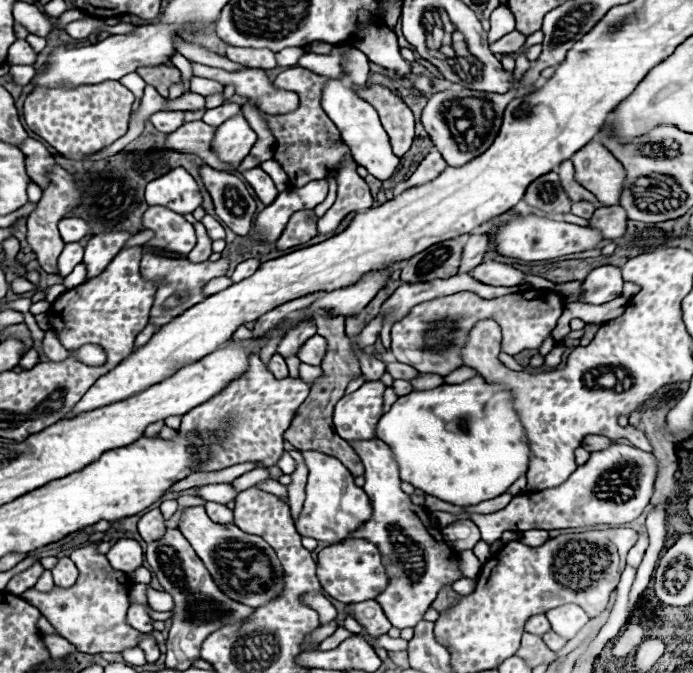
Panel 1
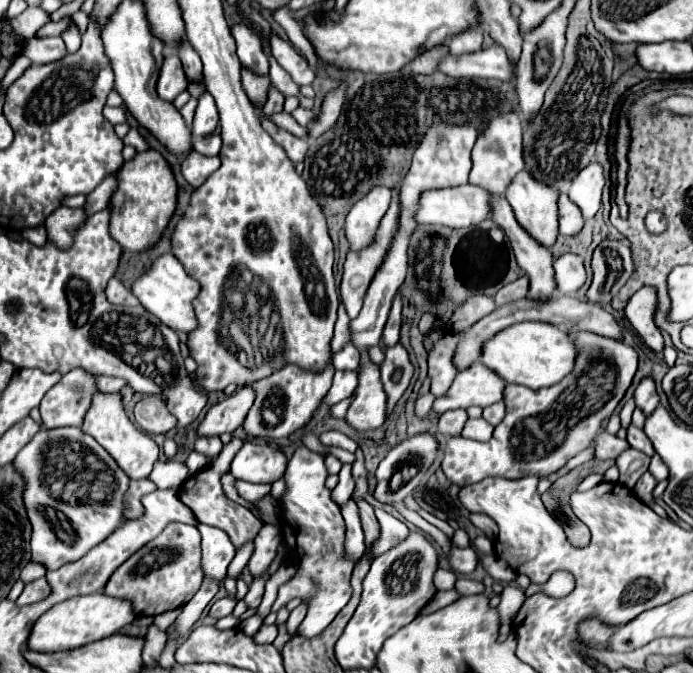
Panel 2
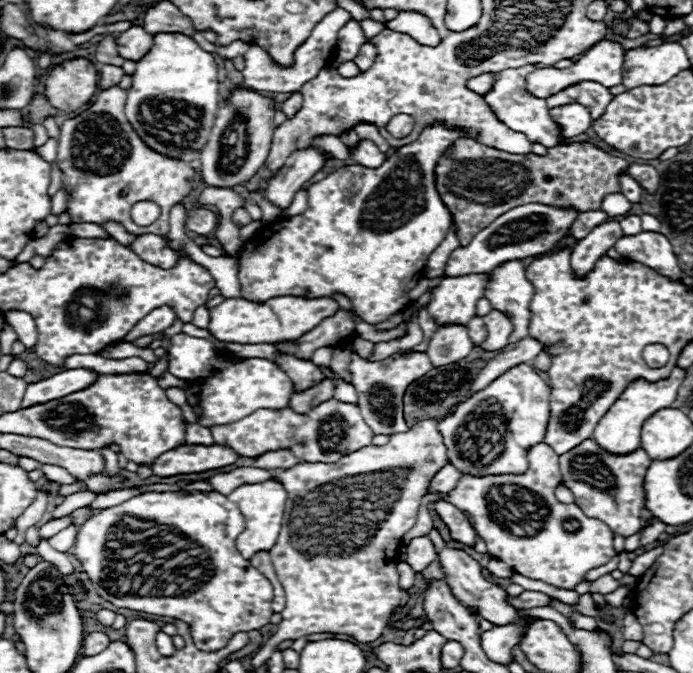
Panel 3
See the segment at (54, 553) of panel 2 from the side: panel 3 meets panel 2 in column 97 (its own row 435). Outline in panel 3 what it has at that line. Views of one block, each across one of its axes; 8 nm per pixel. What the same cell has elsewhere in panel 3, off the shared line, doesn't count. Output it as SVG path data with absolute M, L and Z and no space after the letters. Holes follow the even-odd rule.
M518 364L506 374L490 382L484 390L462 400L454 412L448 412L438 420L438 432L446 446L450 464L464 476L500 476L500 474L524 474L528 468L528 452L532 446L544 442L544 434L550 418L550 386L528 364Z

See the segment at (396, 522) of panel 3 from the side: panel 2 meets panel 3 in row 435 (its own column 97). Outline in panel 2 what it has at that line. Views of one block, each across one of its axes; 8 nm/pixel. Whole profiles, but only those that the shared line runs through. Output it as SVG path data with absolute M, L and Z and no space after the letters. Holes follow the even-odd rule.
M96 394L92 408L88 410L82 430L90 436L94 436L104 450L116 460L116 464L126 472L128 478L132 480L140 480L140 478L148 478L150 470L154 468L154 462L158 460L160 448L158 444L140 428L136 428L128 416L124 414L124 406L122 406L122 398L118 394Z

